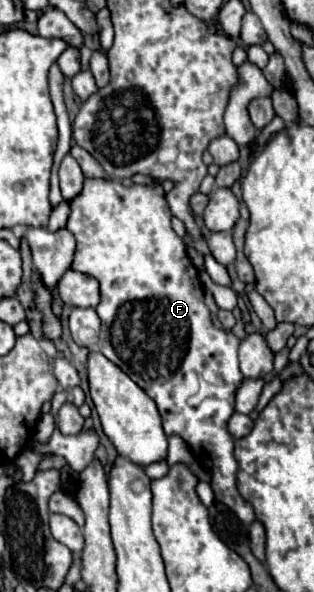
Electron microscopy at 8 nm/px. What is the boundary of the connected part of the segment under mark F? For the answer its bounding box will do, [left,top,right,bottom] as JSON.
[66,178,254,526]

